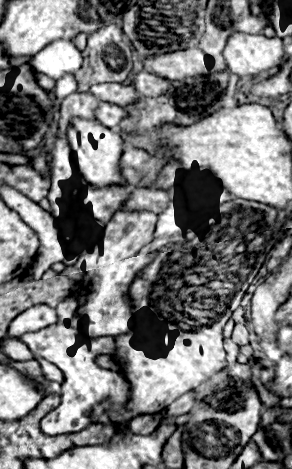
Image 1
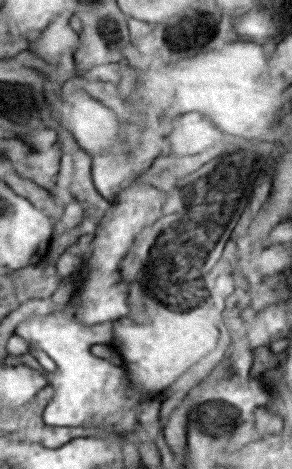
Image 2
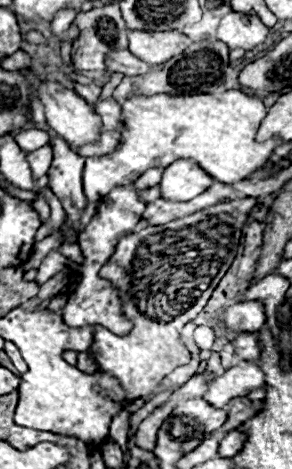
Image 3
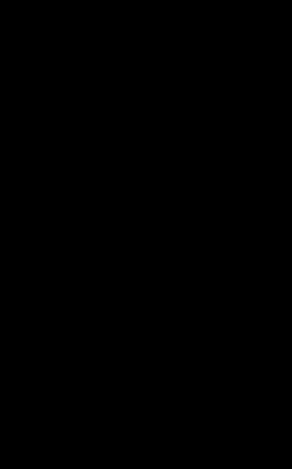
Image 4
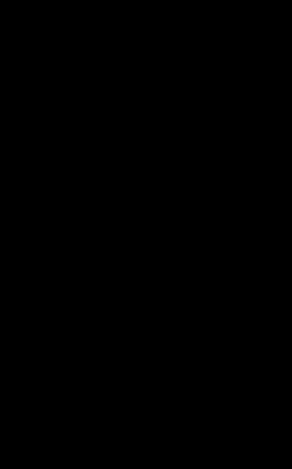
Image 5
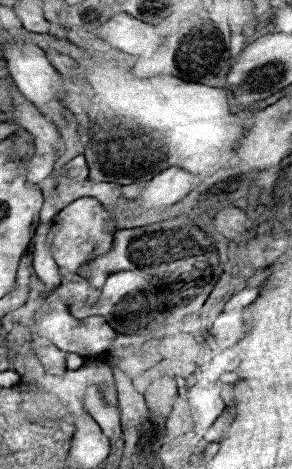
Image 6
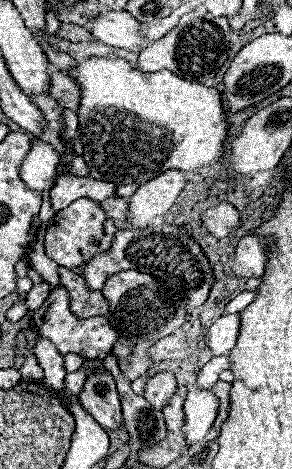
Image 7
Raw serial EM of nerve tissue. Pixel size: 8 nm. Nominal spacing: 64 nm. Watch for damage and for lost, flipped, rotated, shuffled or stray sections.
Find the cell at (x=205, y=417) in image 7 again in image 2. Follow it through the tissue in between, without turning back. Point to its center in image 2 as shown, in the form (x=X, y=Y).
(x=272, y=326)

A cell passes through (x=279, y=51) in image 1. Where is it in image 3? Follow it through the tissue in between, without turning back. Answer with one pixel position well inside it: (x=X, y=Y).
(x=233, y=30)

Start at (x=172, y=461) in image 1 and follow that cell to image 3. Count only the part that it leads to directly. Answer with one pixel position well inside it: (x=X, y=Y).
(x=146, y=438)

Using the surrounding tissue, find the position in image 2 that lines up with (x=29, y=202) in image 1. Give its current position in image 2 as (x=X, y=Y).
(x=38, y=189)

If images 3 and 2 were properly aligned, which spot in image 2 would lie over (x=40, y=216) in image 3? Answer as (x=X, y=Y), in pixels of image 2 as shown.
(x=54, y=213)

